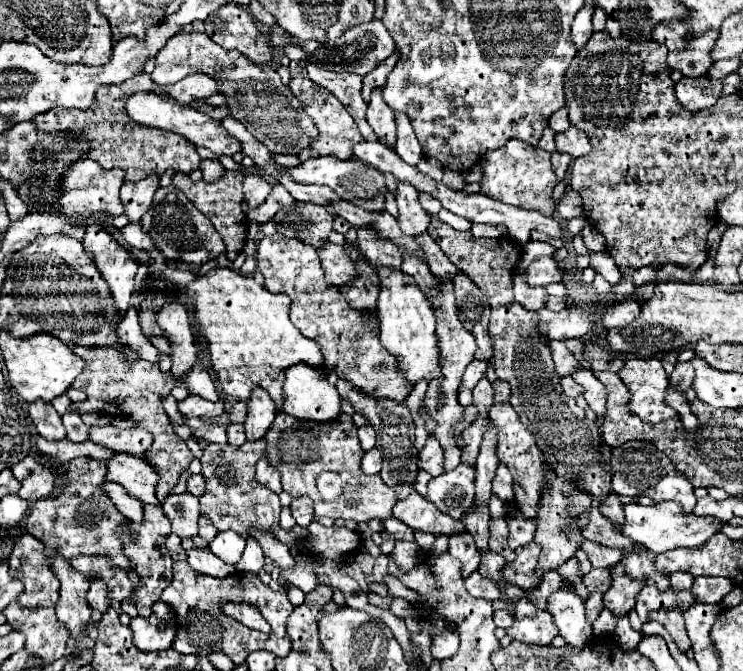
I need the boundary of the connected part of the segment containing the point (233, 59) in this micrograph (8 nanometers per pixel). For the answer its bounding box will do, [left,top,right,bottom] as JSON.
[150,34,316,154]

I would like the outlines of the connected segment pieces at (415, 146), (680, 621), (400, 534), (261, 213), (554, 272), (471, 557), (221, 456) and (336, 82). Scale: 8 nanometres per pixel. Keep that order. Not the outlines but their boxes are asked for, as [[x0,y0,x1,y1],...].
[[394,114,422,164],[650,610,690,654],[382,518,414,540],[248,182,296,222],[522,256,562,286],[448,532,480,578],[200,442,280,538],[308,62,382,142]]

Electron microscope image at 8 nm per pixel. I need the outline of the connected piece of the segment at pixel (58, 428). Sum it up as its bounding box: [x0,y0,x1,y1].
[28,402,66,440]

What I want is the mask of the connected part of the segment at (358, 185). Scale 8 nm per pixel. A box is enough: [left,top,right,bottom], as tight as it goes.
[282,156,386,212]

